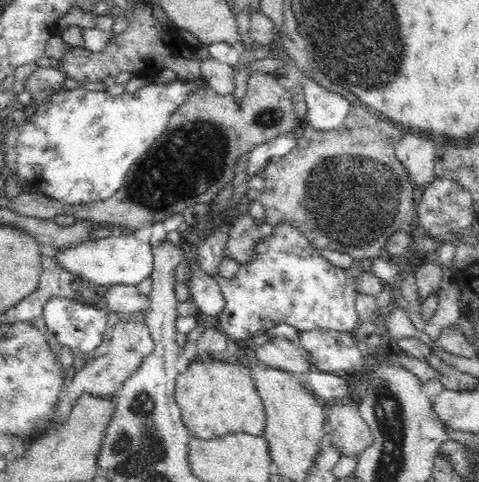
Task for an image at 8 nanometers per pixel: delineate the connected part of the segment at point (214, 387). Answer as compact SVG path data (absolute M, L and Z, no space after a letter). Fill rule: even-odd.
M201 359L189 364L186 372L176 378L175 401L180 407L183 423L202 440L226 434L246 433L262 436L266 426L263 400L255 388L252 374L223 360Z

